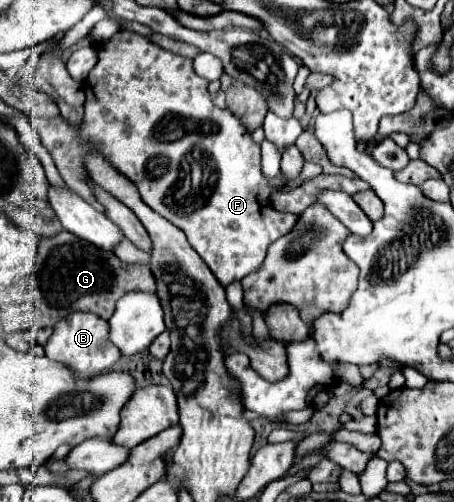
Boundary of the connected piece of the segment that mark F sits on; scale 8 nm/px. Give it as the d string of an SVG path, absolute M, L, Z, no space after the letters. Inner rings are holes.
M117 32L113 38L109 38L107 42L103 42L103 44L99 46L99 62L97 62L95 68L89 72L89 78L87 78L87 82L85 82L85 86L83 86L83 90L85 90L85 124L81 126L81 130L79 130L79 134L77 134L77 136L81 136L81 138L75 138L73 126L69 126L69 124L63 122L61 118L57 118L57 120L29 118L29 122L31 122L33 128L39 132L39 138L41 138L41 142L43 142L43 146L51 152L51 156L53 156L53 160L55 160L55 164L57 164L61 176L63 176L63 180L67 182L67 186L71 186L71 190L73 190L75 194L79 194L83 200L91 202L91 206L103 212L103 206L95 200L95 196L91 194L89 186L87 186L87 182L85 182L85 180L87 180L87 170L83 168L83 144L81 144L81 142L83 142L83 138L85 138L85 140L89 140L89 142L101 146L103 156L105 156L121 174L125 174L127 178L131 178L131 180L137 184L137 188L139 188L139 192L141 192L141 198L143 198L155 212L159 212L163 218L167 218L169 222L173 222L175 226L179 226L179 228L185 232L185 236L187 236L189 244L193 246L193 250L199 252L199 256L205 260L205 264L211 268L211 272L215 274L215 278L217 278L217 280L223 284L223 288L225 288L225 286L229 286L229 284L235 282L235 280L245 278L245 276L251 274L253 270L259 270L259 266L261 266L263 260L265 260L267 246L269 246L271 242L275 242L277 238L289 234L289 230L293 230L293 226L295 226L295 222L298 221L299 216L292 213L279 212L269 205L267 200L269 200L269 194L271 194L271 186L275 186L275 184L285 184L287 180L285 180L281 174L279 174L275 180L269 180L269 178L265 178L265 176L261 174L261 166L259 166L261 152L259 152L259 146L251 140L251 134L247 134L247 130L243 130L243 124L241 124L229 110L219 110L219 108L211 102L209 92L207 92L207 86L209 86L207 80L203 80L203 78L199 78L199 76L195 74L191 60L185 60L183 56L177 56L177 54L171 54L171 52L167 52L167 50L161 50L161 48L159 48L157 44L153 44L147 36L133 34L133 32ZM157 156L163 158L163 166L165 166L163 170L165 170L165 174L161 174L159 178L153 178L153 176L149 174L149 170L147 170L147 164L149 164L151 158L157 158Z

